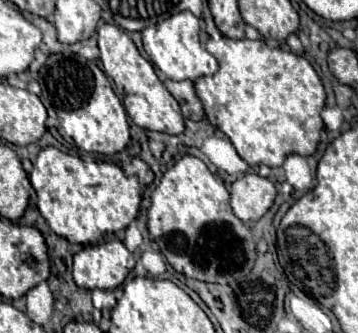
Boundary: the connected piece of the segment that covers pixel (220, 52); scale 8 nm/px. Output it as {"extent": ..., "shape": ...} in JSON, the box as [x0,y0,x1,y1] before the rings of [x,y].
{"extent":[195,39,325,167],"shape":[[[209,39],[205,47],[217,59],[219,71],[213,77],[197,79],[195,91],[203,103],[209,123],[231,139],[241,159],[245,159],[251,167],[281,167],[285,157],[291,153],[299,153],[305,157],[315,153],[321,131],[325,129],[321,119],[321,111],[325,109],[325,89],[307,59],[291,51],[283,51],[281,47],[269,47],[265,41],[249,39]]]}

